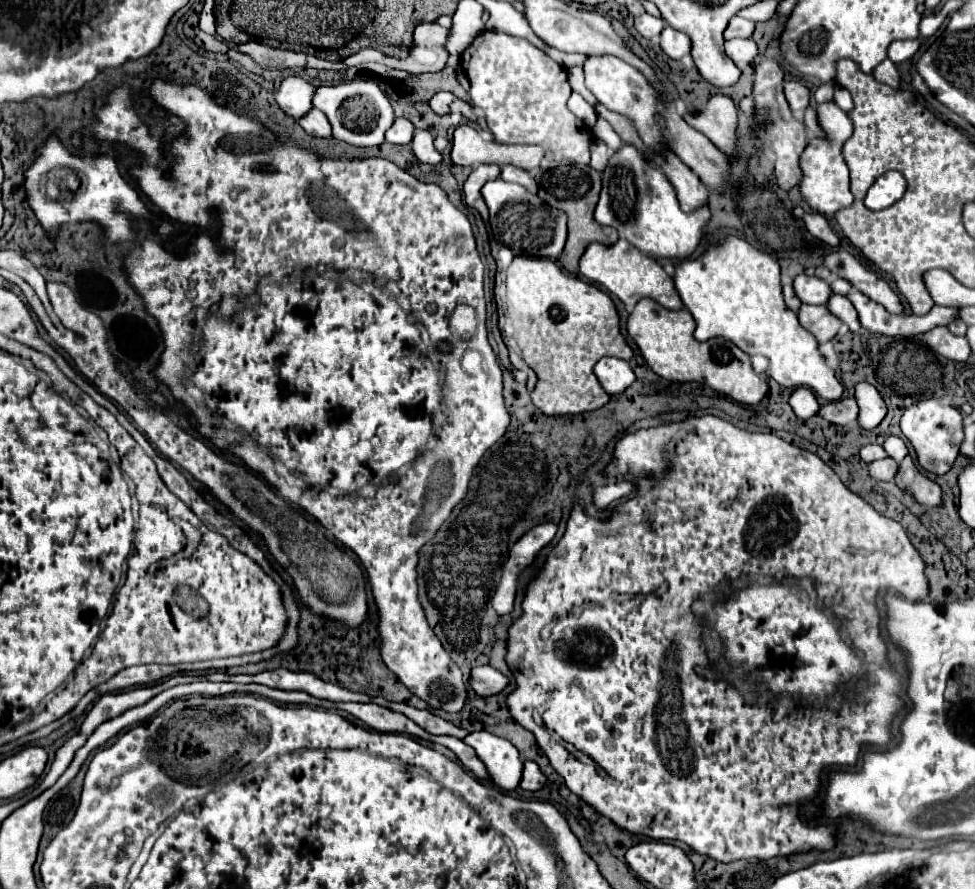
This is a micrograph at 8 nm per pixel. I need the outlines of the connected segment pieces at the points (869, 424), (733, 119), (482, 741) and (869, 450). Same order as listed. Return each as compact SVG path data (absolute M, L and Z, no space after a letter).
M861 381L855 385L855 399L861 409L857 423L863 429L875 429L883 421L883 417L887 415L887 407L885 407L879 391L871 383Z
M711 95L707 109L691 121L691 127L705 133L725 155L737 159L737 107L729 95Z
M487 731L469 733L463 741L477 751L477 755L485 763L487 771L491 773L493 783L499 789L503 789L503 791L517 789L521 771L523 771L523 761L513 743L509 743L507 739L501 739L497 735L491 735Z
M865 445L865 447L861 447L859 457L861 457L865 463L871 463L871 461L875 461L875 459L887 457L887 453L885 453L885 449L883 449L881 445Z

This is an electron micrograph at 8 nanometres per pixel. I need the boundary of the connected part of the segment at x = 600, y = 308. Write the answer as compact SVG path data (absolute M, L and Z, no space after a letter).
M518 255L506 270L506 324L513 324L512 339L507 342L507 348L523 359L537 373L539 381L535 391L531 393L533 405L539 407L545 415L569 415L583 413L603 407L609 401L609 395L599 385L593 365L601 357L617 357L631 359L633 349L621 335L617 309L607 293L597 289L591 283L585 283L573 275L565 275L561 267L553 259L537 259L529 255Z

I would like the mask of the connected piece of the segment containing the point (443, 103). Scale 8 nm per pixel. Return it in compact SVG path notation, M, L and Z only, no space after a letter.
M437 93L437 95L431 97L429 105L431 105L431 109L433 109L437 115L445 115L445 113L451 111L451 107L453 107L455 101L457 101L457 99L455 99L451 93Z

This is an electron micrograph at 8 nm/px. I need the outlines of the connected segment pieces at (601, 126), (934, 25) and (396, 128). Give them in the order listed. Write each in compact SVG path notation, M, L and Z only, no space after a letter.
M597 119L597 123L595 123L595 127L593 127L593 133L611 149L611 153L613 151L617 151L619 147L621 147L621 139L619 139L619 135L613 131L613 127L605 121L605 119Z
M939 11L939 13L931 13L931 15L925 15L921 19L921 25L919 25L919 31L921 31L921 39L925 37L931 37L943 23L945 19L945 11Z
M395 119L393 127L387 129L385 137L387 137L387 143L407 145L413 139L413 131L415 131L415 125L409 119Z

